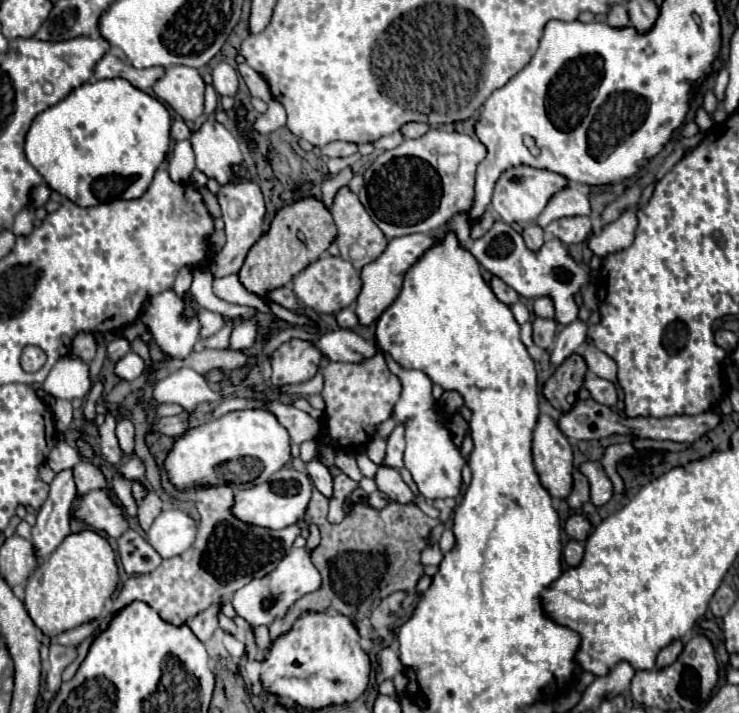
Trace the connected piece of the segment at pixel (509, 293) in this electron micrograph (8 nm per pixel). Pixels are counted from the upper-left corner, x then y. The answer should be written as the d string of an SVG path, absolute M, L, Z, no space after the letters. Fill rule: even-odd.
M492 277L492 281L490 281L490 287L492 287L492 291L494 291L494 295L502 301L502 303L506 303L506 305L512 305L512 303L516 303L518 301L518 293L512 289L512 287L508 287L502 279L498 279L498 277Z

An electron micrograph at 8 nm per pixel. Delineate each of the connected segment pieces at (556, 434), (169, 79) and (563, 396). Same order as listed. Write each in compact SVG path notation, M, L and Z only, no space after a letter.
M540 415L536 429L534 429L534 441L532 441L532 455L534 455L534 467L540 477L542 487L558 499L566 499L568 491L572 489L572 447L568 439L562 435L558 425L550 415Z
M184 65L168 67L164 77L158 79L152 89L154 89L154 95L160 101L166 101L184 121L196 121L204 111L204 81L200 73L192 67L184 67Z
M572 353L556 371L554 375L546 381L542 393L550 401L554 409L560 413L566 413L572 409L578 389L582 387L586 375L586 363L578 353Z

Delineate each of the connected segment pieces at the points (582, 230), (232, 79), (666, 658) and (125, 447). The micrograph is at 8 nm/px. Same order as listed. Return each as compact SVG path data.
M576 215L576 217L564 217L552 221L546 229L548 237L558 237L562 243L582 243L586 235L590 233L590 217Z
M218 63L212 71L212 79L214 79L212 85L220 97L222 95L234 97L238 93L238 73L228 63Z
M680 641L670 643L668 647L664 647L664 649L660 651L660 655L658 655L658 659L656 659L656 667L658 667L658 669L664 669L664 667L672 665L672 663L678 659L680 653L682 653L682 643L680 643Z
M126 417L118 419L118 423L116 423L116 437L120 441L122 451L132 455L132 451L134 451L134 425L132 425L130 419L126 419Z

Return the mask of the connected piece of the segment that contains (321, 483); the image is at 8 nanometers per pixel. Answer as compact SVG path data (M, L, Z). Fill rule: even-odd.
M312 459L312 463L306 463L306 469L308 469L308 475L310 475L312 483L316 485L316 489L322 495L332 497L332 475L330 475L328 467L322 465L318 459Z

